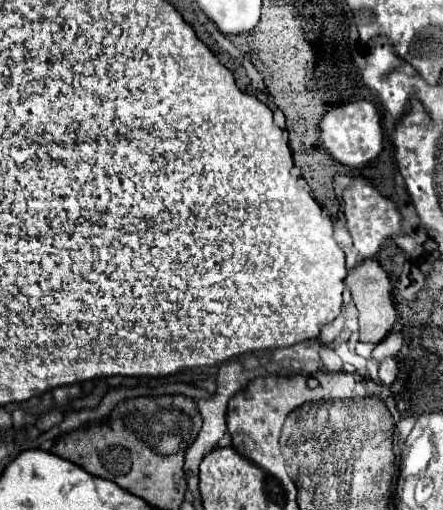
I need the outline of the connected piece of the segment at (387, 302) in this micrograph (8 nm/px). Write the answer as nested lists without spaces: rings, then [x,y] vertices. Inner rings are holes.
[[[363,260],[361,266],[349,272],[345,284],[351,288],[355,306],[359,310],[359,340],[379,344],[395,326],[395,306],[391,296],[391,282],[377,260]]]

